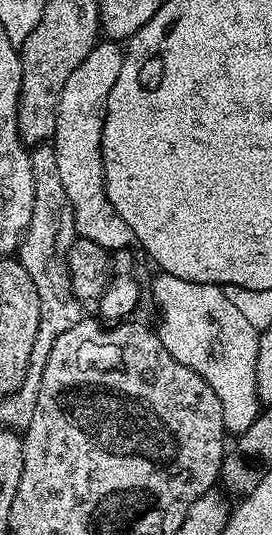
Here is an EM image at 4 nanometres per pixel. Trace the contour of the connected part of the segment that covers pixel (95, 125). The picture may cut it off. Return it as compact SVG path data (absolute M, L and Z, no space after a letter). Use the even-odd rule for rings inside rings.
M98 41L91 53L83 57L79 69L67 77L63 93L59 93L59 105L55 113L55 129L51 146L55 161L59 164L59 178L67 193L71 220L77 226L78 236L92 236L97 231L113 231L125 227L123 217L115 213L105 192L105 166L101 156L101 138L105 124L105 106L111 89L115 89L115 77L123 69L125 51L117 41Z

